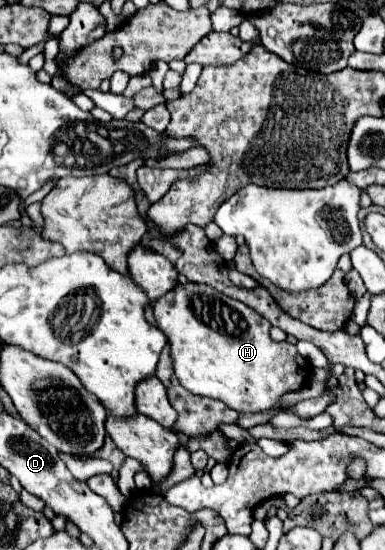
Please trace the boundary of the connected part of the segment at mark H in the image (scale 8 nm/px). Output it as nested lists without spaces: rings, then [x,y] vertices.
[[[191,281],[177,283],[169,293],[165,293],[153,303],[153,315],[157,327],[169,339],[175,377],[187,391],[195,395],[219,399],[225,405],[237,409],[239,413],[257,413],[275,407],[283,393],[301,389],[305,385],[303,379],[309,371],[309,363],[297,353],[295,345],[287,341],[273,341],[269,337],[271,325],[265,317],[261,317],[241,301],[221,295],[217,289],[209,285]]]

